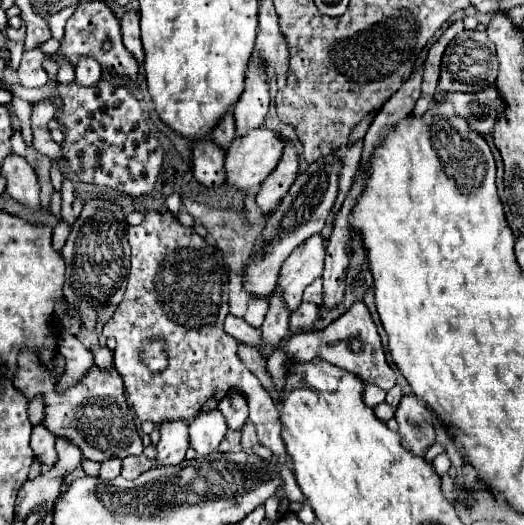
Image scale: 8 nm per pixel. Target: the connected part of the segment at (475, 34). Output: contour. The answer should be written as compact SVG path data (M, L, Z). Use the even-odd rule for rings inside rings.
M463 30L449 42L443 52L439 88L445 92L479 92L495 82L497 68L499 64L495 56L495 46L487 38L487 34L479 30Z

